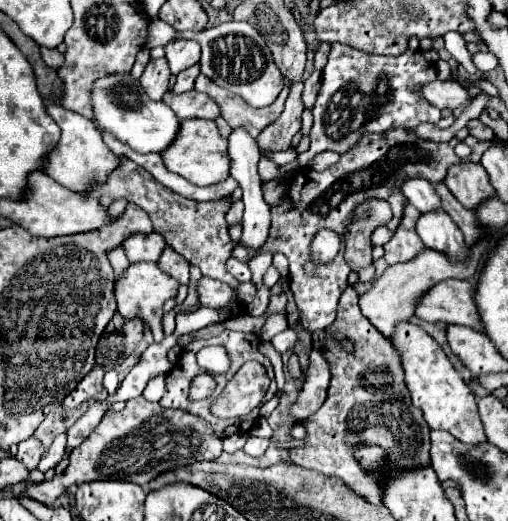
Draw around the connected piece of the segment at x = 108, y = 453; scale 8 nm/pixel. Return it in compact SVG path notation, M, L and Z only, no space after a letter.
M139 395L129 399L123 411L107 411L103 415L91 435L69 453L69 467L63 471L63 475L55 475L51 481L33 485L23 495L45 505L53 505L53 501L65 495L69 489L99 479L133 481L145 485L155 479L155 475L171 467L193 463L195 459L213 461L221 455L221 451L221 439L207 421L183 409L165 409L159 403L151 403Z

